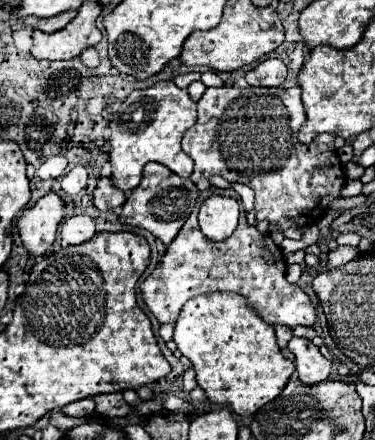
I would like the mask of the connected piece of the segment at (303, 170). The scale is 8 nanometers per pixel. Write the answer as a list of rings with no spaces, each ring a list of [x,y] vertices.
[[[221,86],[207,88],[197,102],[197,124],[183,134],[183,150],[195,160],[195,170],[191,174],[193,182],[199,178],[223,176],[229,182],[243,182],[255,192],[255,214],[257,220],[267,220],[271,224],[287,228],[305,228],[317,224],[329,204],[339,198],[339,190],[345,184],[345,170],[335,152],[335,136],[321,136],[321,146],[305,146],[297,140],[299,126],[303,124],[303,104],[301,88],[237,88]]]

